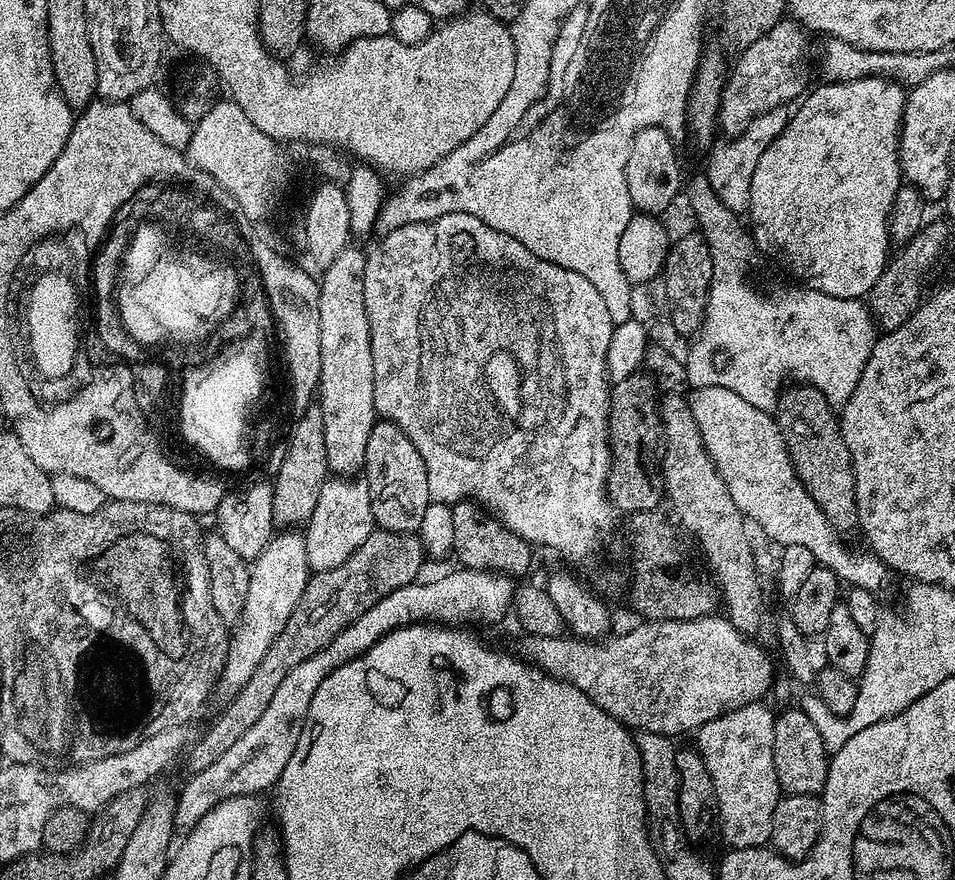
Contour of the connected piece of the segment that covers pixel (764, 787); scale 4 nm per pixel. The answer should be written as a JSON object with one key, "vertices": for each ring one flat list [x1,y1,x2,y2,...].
{"vertices":[[757,702,747,704,745,708,735,708,733,712,726,712,717,720,706,722,694,736,695,751,699,752,706,766,714,784,714,794,718,798,722,840,725,840,729,844,727,847,732,850,737,848,763,849,772,839,774,810,778,806,782,793,778,774,774,770,774,750,772,749,776,716,766,705,767,703]]}

